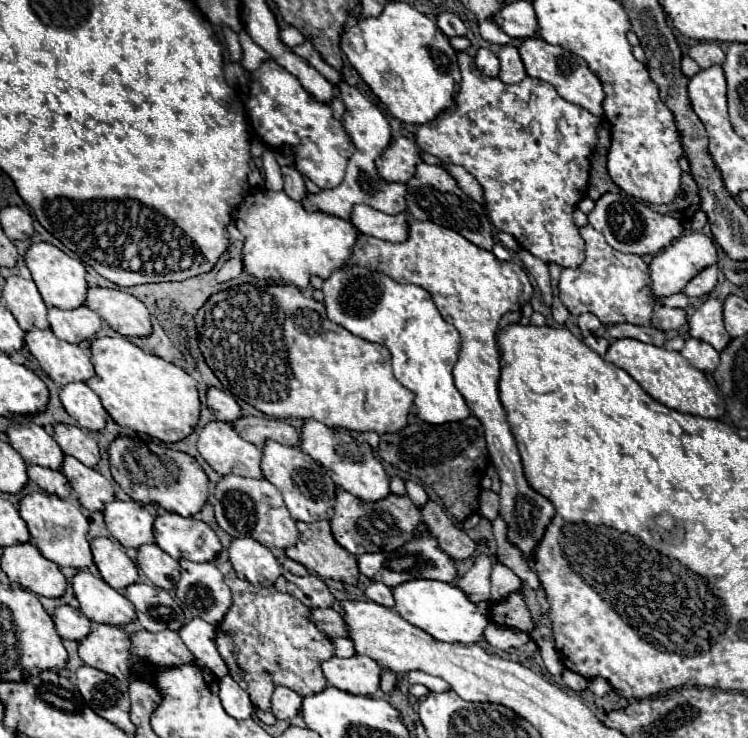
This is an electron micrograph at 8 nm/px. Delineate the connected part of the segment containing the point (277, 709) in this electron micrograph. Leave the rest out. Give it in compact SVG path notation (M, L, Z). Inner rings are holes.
M278 687L272 695L272 713L276 719L292 719L302 709L302 697L288 687Z

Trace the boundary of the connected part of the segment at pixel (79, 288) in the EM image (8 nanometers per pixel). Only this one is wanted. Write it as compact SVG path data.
M34 243L28 249L28 253L24 255L24 261L26 261L26 267L30 269L32 279L48 307L76 309L76 307L84 305L88 283L86 283L86 269L82 265L82 261L66 255L64 251L60 251L58 247L50 245L50 243Z

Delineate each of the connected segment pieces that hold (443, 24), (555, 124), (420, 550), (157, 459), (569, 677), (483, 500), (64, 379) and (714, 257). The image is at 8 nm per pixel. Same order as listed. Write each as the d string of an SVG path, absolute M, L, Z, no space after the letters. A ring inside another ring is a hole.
M440 13L440 15L438 15L438 27L440 27L442 33L448 35L448 37L466 35L466 27L464 27L462 19L456 17L454 13Z
M464 51L458 53L458 67L462 81L456 105L442 111L434 121L418 127L418 147L436 155L442 163L462 165L482 185L486 209L494 227L512 235L522 249L546 263L558 263L562 267L580 265L582 237L572 221L572 211L586 195L590 155L598 143L596 129L604 119L592 115L584 107L564 101L556 89L542 79L526 77L522 83L504 85L498 79L486 77Z
M420 523L414 531L412 541L408 541L408 547L400 547L392 553L364 553L358 557L360 573L372 581L380 581L388 587L396 587L406 581L414 579L432 579L432 581L444 581L444 583L456 583L458 581L458 571L454 559L450 559L440 547L438 539L430 533L430 529Z
M118 437L112 441L110 445L110 467L112 467L112 477L114 481L138 503L152 503L164 511L170 513L178 513L182 517L192 517L196 515L206 499L208 499L208 477L204 473L204 469L198 465L198 461L186 453L180 451L172 451L164 445L158 445L154 441L144 443L142 439L132 439L132 437Z
M568 669L562 673L562 681L574 691L584 691L588 687L588 679L584 679L582 675L578 675L574 671L568 671Z
M486 489L486 491L482 491L480 493L480 515L482 517L486 517L488 521L494 521L496 517L498 517L498 495L494 493L494 491L490 491L490 489Z
M50 329L30 331L24 337L30 353L56 385L68 385L94 377L94 365L90 357L72 343L58 339Z
M690 233L690 235L682 235L678 237L670 247L666 247L664 251L660 251L654 261L650 263L650 271L652 271L652 293L660 299L672 293L680 293L686 283L690 279L694 279L702 269L714 265L718 261L718 253L716 253L716 245L714 241L704 235L704 233Z

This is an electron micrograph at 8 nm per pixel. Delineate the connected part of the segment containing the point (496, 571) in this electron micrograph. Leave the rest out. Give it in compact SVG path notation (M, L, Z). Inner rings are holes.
M492 557L492 561L494 561L494 567L492 567L492 597L490 597L490 601L498 603L498 601L506 599L512 593L522 595L524 589L522 589L520 577L514 575L508 567L500 565L494 557Z

